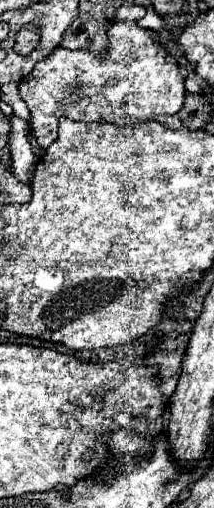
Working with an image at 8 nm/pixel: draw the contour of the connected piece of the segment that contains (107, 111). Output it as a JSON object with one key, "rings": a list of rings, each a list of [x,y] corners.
{"rings":[[[128,19],[110,27],[110,53],[102,61],[86,51],[58,47],[18,83],[18,91],[32,113],[32,131],[42,149],[56,139],[62,117],[136,127],[156,115],[178,113],[186,97],[180,65],[168,61],[168,51],[160,45],[154,31],[142,29]]]}

